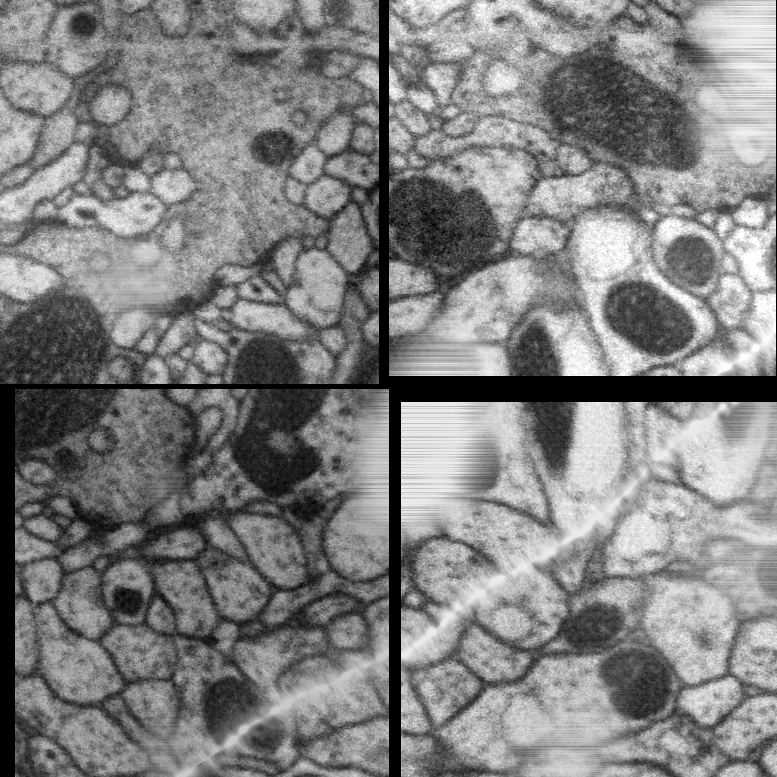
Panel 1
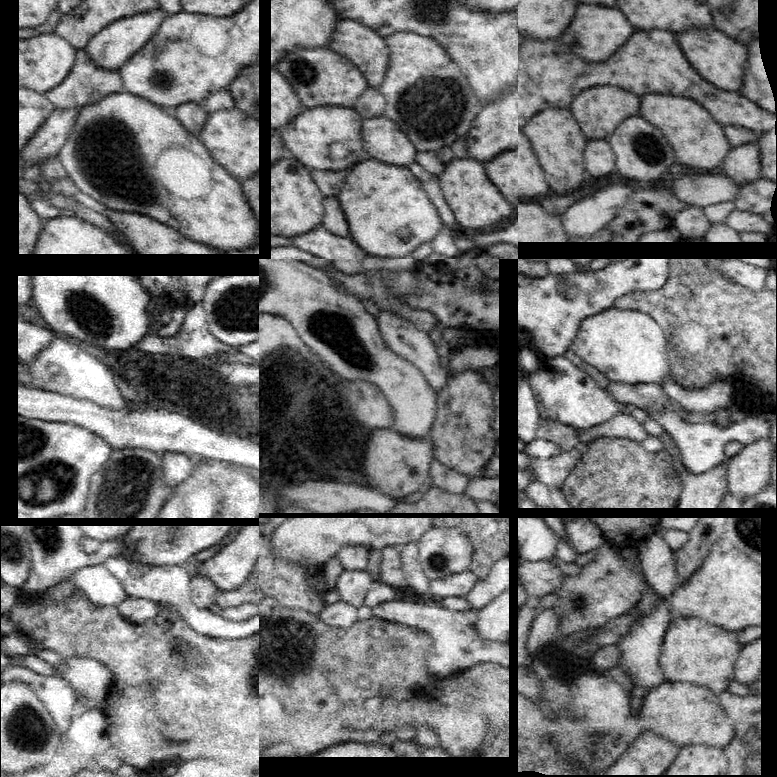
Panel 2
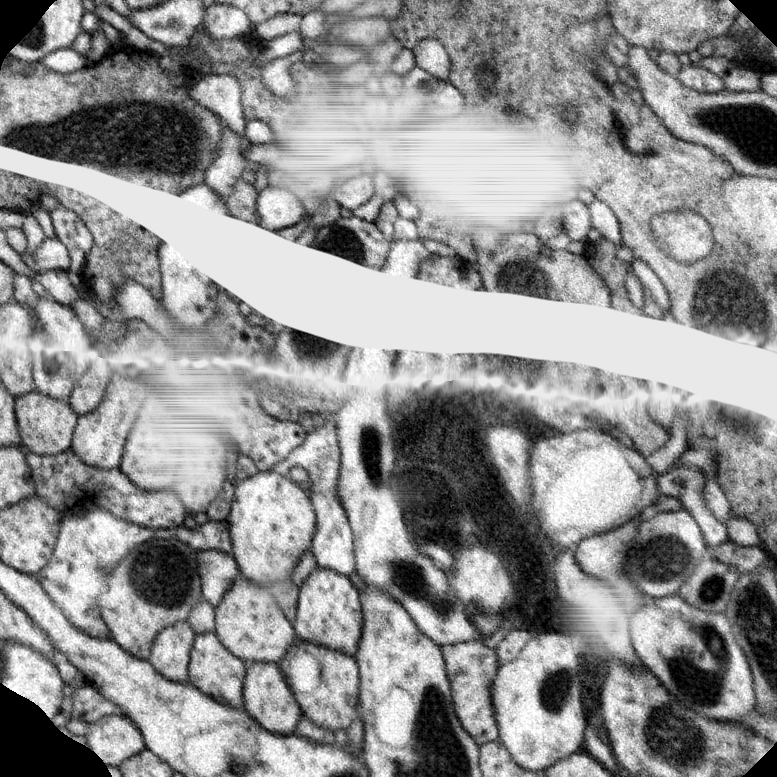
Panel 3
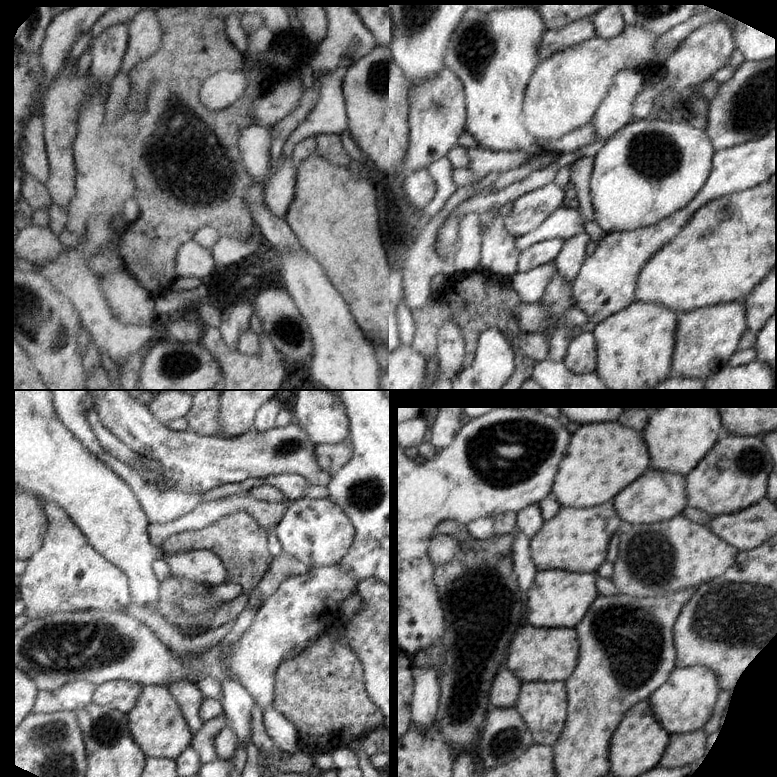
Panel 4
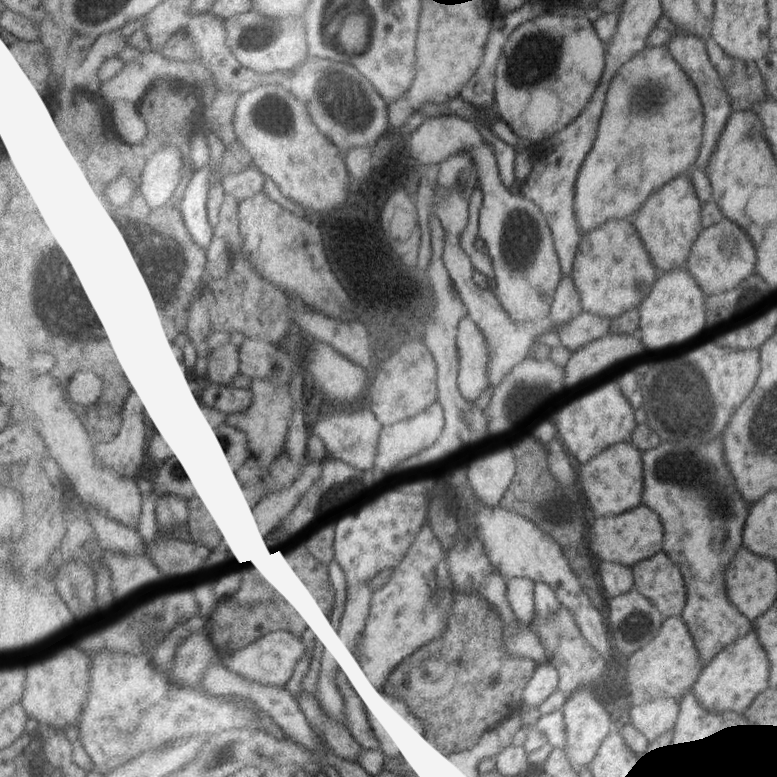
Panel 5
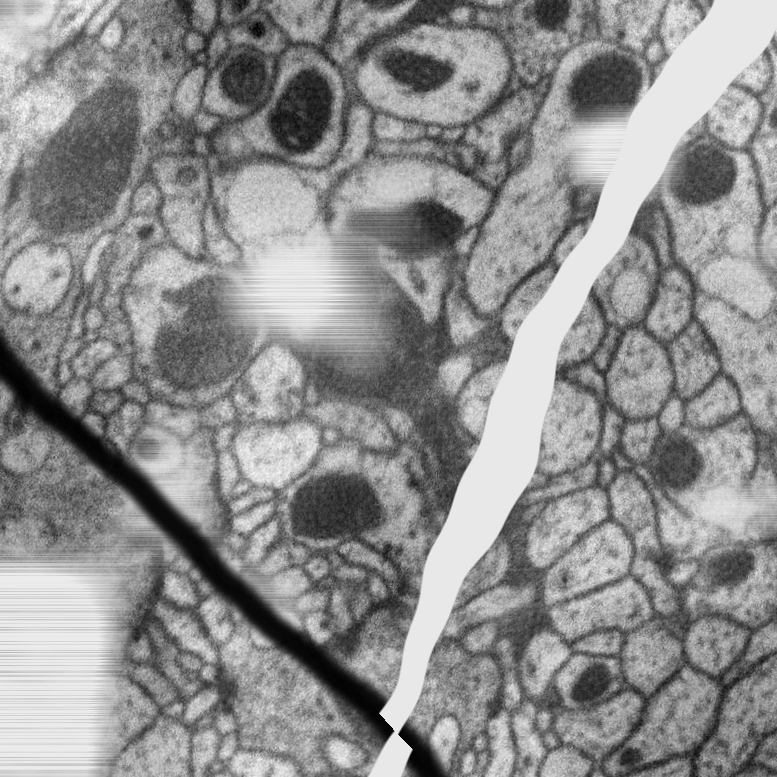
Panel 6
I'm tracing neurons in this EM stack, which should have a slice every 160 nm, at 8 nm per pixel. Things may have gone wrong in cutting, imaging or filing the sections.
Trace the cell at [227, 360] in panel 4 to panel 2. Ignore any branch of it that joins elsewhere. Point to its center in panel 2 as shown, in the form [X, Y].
[311, 538]

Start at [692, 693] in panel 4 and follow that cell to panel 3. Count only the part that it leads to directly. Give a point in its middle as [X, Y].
[22, 537]

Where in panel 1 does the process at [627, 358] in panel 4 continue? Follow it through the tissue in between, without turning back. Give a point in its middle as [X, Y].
[454, 576]

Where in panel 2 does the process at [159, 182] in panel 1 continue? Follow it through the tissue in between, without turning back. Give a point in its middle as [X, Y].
[499, 620]

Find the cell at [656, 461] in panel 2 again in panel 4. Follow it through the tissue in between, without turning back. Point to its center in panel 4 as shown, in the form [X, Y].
[241, 545]

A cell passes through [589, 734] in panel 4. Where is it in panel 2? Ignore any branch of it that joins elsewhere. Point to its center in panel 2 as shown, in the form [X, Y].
[545, 72]

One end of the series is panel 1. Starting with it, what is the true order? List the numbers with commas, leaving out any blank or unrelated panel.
1, 6, 3, 2, 5, 4

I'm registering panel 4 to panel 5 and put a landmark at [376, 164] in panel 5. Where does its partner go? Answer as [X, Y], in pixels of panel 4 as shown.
[444, 179]

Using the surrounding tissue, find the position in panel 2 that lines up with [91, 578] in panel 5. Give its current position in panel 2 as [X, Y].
[529, 666]

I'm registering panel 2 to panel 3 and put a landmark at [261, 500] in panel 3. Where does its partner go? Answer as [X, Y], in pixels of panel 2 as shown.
[423, 232]

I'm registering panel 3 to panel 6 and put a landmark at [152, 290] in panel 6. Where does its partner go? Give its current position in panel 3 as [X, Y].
[600, 291]

